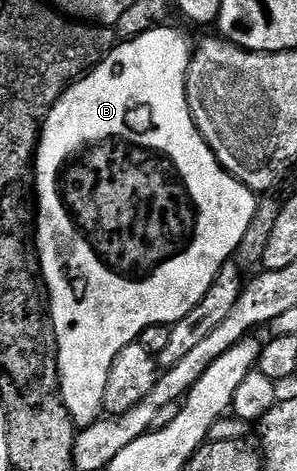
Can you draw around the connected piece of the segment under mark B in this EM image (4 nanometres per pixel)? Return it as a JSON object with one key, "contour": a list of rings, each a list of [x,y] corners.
{"contour":[[[170,28],[153,29],[139,37],[115,44],[99,65],[95,65],[86,76],[67,85],[42,125],[37,156],[32,162],[32,189],[35,194],[42,193],[40,260],[42,278],[48,283],[50,318],[54,320],[54,334],[58,340],[58,376],[64,407],[68,407],[70,417],[78,427],[92,425],[103,416],[108,375],[116,355],[120,355],[124,347],[135,344],[148,327],[175,325],[184,319],[184,315],[188,315],[188,311],[192,311],[192,307],[196,307],[196,303],[200,303],[200,299],[204,299],[208,287],[212,287],[223,265],[237,254],[240,239],[244,239],[244,231],[248,231],[248,223],[252,223],[259,202],[254,190],[227,173],[200,135],[186,98],[186,76],[192,56],[192,41],[190,45],[189,39],[180,30]]]}

